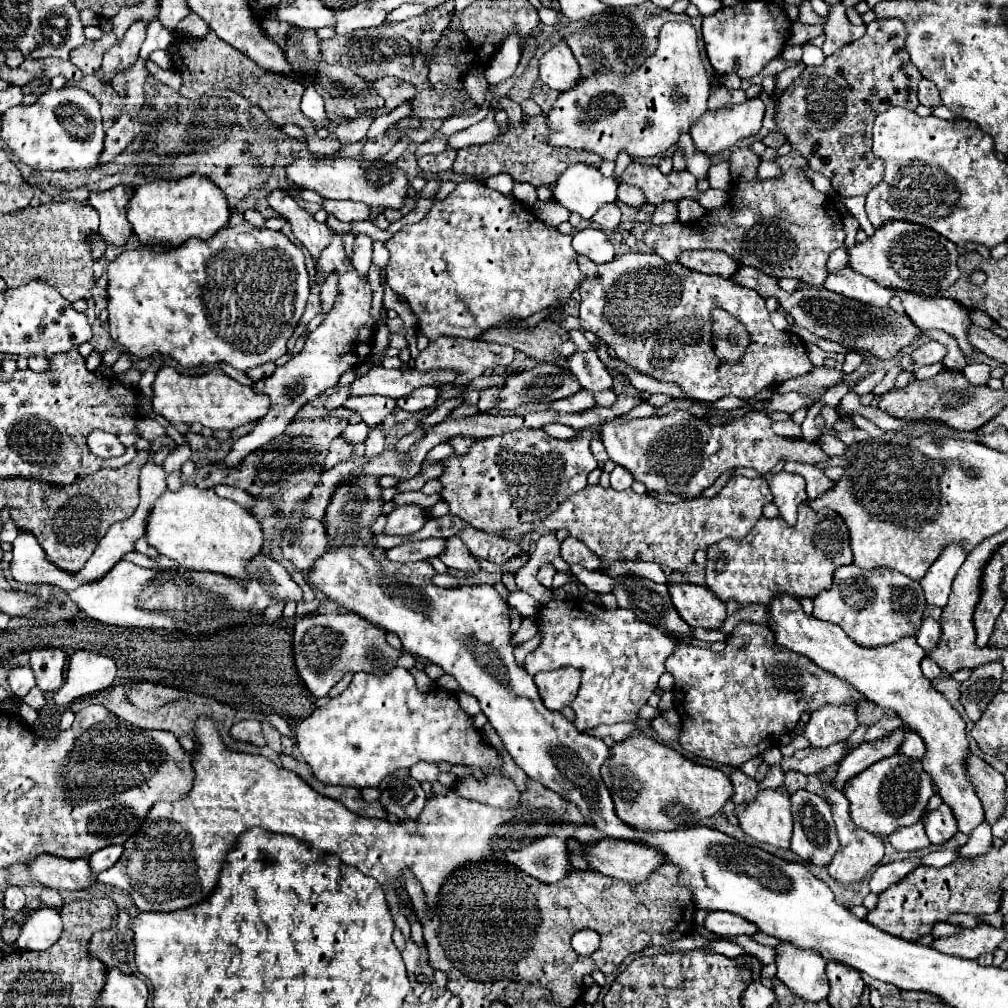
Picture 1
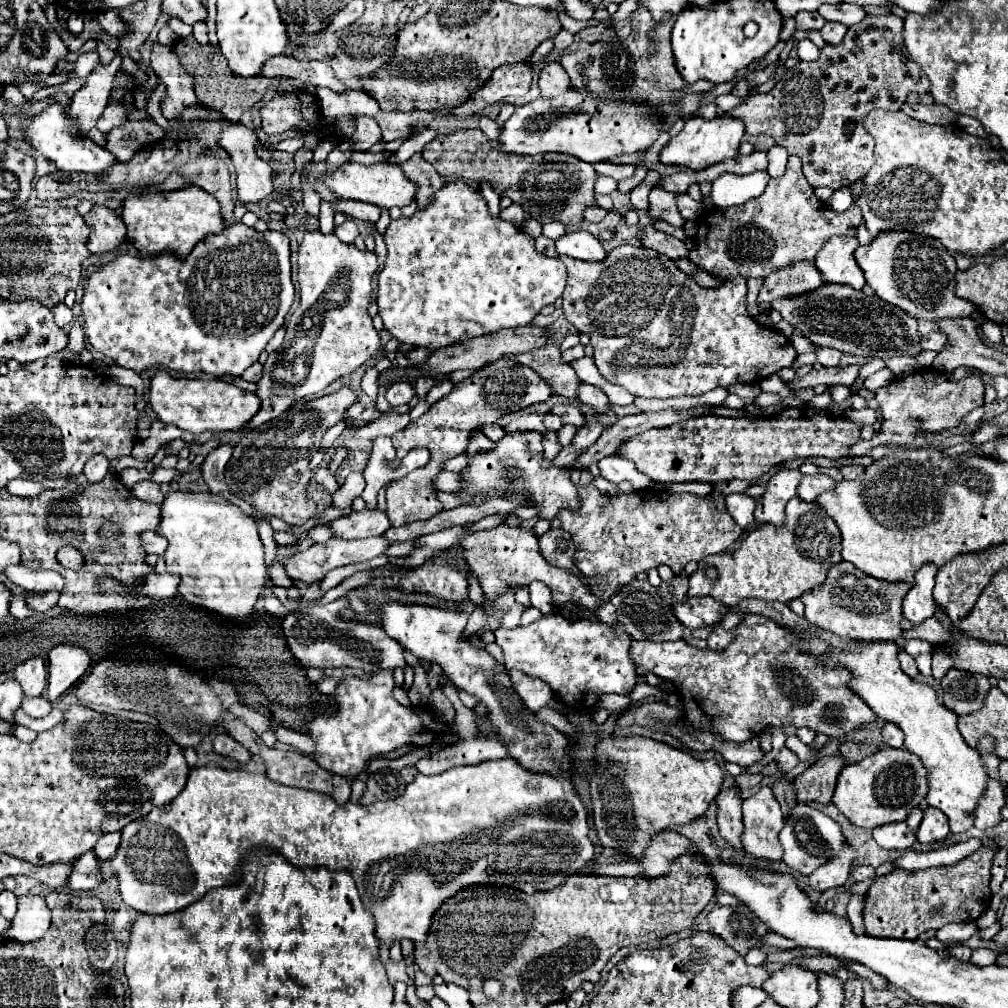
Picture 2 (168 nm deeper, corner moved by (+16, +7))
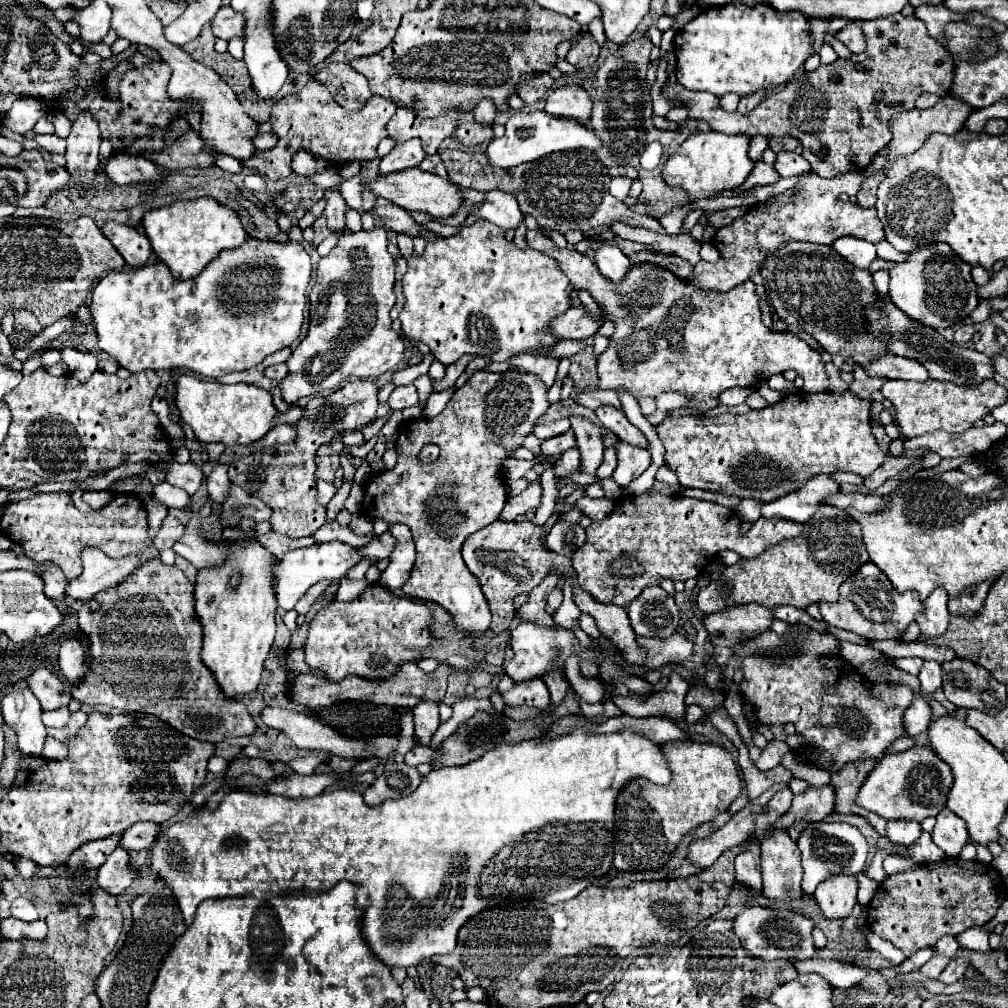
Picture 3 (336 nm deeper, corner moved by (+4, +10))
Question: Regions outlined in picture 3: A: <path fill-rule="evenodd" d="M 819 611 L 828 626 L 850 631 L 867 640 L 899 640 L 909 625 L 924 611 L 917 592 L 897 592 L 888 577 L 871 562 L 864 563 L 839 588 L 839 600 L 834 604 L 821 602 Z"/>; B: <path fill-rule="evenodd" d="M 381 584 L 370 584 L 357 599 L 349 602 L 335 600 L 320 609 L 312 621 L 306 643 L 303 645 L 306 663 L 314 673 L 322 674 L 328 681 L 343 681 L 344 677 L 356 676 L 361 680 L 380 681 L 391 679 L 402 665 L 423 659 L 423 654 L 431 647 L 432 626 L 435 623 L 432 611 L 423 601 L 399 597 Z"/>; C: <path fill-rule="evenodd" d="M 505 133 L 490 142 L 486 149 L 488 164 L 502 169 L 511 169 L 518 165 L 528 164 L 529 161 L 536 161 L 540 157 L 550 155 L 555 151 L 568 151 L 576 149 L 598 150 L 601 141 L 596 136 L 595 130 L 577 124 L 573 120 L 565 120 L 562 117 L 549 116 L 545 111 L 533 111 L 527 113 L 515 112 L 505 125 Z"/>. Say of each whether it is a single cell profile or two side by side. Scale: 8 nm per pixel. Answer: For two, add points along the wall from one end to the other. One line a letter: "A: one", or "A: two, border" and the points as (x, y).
A: one
B: one
C: one

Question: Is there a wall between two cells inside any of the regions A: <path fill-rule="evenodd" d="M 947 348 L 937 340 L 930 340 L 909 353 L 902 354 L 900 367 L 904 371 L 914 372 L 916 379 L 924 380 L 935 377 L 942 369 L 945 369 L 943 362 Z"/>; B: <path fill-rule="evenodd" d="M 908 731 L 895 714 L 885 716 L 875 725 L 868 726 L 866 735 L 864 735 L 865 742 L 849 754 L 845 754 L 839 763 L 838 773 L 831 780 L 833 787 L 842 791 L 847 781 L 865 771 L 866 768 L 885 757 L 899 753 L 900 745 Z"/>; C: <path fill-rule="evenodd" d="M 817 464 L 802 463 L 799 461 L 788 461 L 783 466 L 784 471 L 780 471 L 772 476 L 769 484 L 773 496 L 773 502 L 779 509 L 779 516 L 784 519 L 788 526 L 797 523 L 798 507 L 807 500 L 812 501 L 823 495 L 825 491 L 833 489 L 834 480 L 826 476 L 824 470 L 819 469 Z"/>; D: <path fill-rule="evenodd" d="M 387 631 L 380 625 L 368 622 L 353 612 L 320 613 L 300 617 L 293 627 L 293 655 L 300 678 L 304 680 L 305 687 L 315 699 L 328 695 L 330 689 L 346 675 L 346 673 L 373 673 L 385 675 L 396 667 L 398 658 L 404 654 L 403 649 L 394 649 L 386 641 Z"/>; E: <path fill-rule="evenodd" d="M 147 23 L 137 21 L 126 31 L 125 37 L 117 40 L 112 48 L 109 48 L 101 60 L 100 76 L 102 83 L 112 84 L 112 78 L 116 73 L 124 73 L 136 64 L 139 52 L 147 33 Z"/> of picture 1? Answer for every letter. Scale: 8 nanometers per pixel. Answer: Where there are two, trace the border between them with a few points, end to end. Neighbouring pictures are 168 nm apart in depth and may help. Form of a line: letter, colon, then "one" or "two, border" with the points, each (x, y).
A: two, border (942, 361), (939, 360), (935, 363), (922, 365), (914, 372)
B: two, border (902, 725), (883, 738), (873, 742), (865, 742)
C: two, border (784, 471), (797, 473), (803, 478), (807, 499)
D: one
E: one

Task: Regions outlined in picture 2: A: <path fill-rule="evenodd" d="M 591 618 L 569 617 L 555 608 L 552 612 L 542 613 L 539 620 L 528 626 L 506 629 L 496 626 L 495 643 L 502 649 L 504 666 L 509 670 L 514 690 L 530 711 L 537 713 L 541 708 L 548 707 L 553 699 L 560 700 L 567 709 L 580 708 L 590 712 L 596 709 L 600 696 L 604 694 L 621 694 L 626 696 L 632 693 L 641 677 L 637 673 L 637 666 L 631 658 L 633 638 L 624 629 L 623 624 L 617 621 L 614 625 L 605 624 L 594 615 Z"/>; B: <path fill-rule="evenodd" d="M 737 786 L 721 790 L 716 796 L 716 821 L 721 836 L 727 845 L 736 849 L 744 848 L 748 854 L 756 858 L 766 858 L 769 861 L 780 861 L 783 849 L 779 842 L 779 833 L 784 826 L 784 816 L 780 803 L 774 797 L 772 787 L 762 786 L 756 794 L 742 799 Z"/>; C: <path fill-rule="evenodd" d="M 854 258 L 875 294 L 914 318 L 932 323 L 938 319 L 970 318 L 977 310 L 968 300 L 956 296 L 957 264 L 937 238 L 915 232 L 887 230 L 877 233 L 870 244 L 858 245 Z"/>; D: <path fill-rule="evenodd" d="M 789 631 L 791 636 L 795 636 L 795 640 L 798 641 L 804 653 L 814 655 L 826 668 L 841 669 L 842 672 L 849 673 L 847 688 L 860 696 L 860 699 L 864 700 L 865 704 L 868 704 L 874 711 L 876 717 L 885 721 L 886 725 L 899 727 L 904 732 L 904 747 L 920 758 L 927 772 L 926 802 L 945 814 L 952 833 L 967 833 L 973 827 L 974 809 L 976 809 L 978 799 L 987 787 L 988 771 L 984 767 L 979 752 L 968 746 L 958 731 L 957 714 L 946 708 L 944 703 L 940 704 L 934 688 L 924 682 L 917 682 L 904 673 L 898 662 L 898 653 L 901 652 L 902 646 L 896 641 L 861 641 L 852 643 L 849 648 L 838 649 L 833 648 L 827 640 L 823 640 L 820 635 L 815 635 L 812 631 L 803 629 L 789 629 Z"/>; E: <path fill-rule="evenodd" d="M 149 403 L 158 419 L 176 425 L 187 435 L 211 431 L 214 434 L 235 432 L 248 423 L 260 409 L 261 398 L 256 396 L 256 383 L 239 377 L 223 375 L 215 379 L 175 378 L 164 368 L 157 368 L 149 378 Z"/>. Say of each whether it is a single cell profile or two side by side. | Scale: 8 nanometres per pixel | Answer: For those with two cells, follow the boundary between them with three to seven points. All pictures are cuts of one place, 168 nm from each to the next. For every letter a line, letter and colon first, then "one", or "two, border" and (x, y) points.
A: two, border (509, 671), (512, 668), (516, 668), (525, 673), (536, 675), (549, 686), (554, 697)
B: two, border (743, 800), (741, 803), (743, 828), (740, 836), (743, 847)
C: one
D: one
E: two, border (218, 378), (236, 385), (254, 393)

